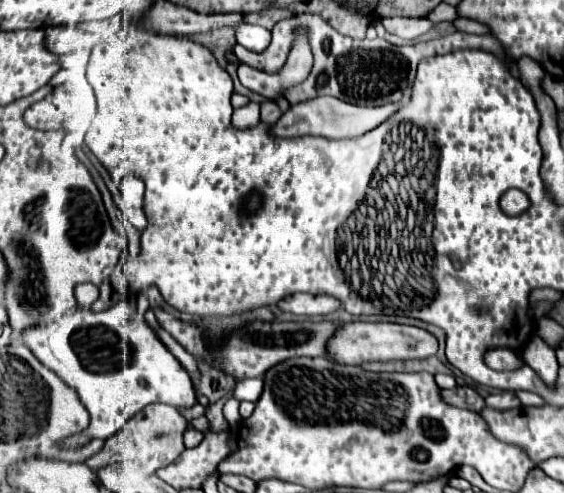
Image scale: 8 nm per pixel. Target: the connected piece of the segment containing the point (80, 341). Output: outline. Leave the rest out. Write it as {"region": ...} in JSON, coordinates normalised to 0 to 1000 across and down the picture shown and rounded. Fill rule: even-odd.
{"region":[[[147,582],[133,586],[140,623],[119,647],[41,671],[41,692],[59,720],[133,789],[158,834],[158,866],[122,890],[122,903],[133,907],[151,899],[151,890],[204,882],[239,838],[268,817],[293,817],[310,830],[342,826],[349,809],[335,757],[261,659],[254,639],[243,635],[239,615],[215,606],[207,619],[168,635],[158,627],[161,611],[147,606]]]}

